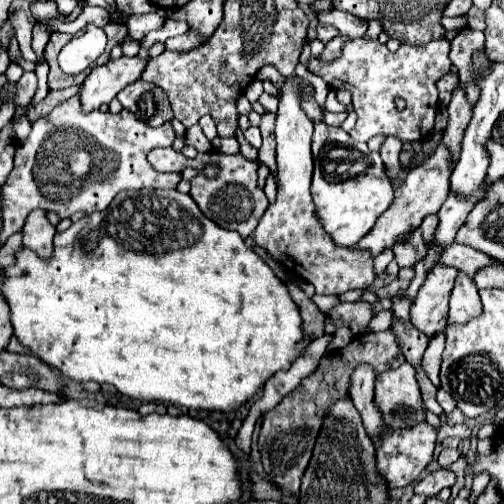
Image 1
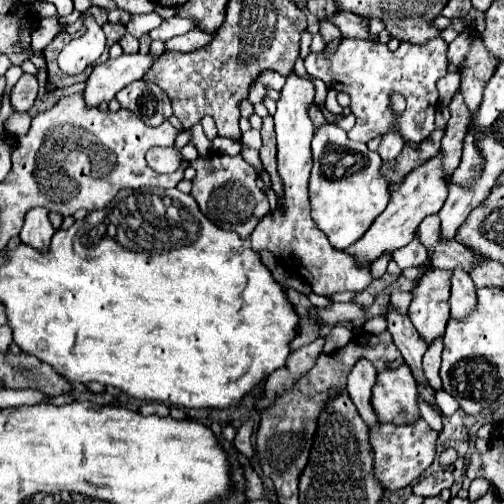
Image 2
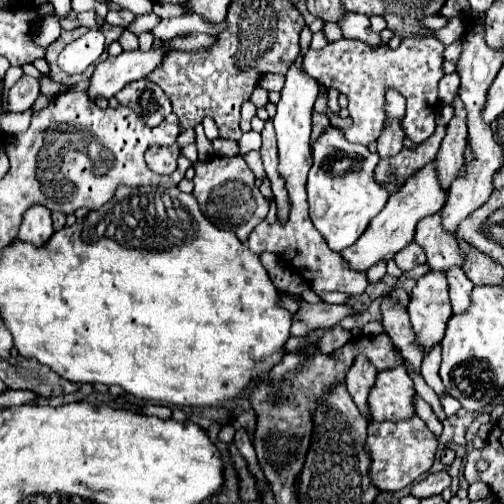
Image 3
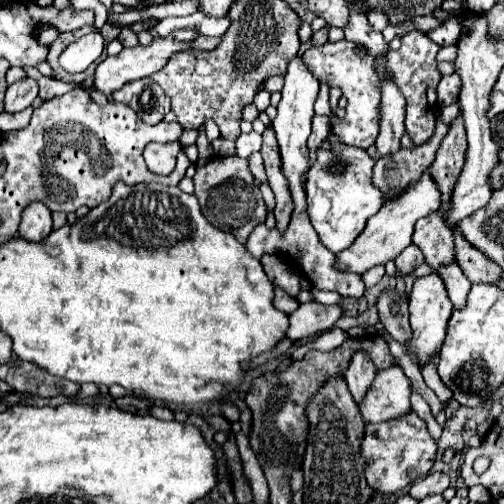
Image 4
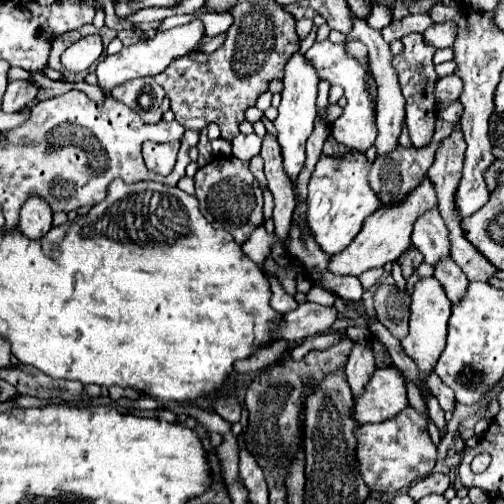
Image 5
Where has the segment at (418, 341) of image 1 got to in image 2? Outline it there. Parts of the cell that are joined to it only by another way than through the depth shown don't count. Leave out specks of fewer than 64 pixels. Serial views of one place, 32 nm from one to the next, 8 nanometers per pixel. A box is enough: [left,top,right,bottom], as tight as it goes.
[386,306,429,386]

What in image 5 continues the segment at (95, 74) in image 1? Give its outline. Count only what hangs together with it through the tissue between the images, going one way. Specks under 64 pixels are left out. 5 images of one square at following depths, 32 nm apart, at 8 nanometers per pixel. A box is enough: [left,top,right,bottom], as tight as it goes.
[96,20,204,92]

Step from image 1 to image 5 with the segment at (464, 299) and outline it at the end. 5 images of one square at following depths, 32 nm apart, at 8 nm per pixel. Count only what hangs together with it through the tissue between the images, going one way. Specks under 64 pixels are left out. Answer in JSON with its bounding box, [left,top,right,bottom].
[434,258,468,304]

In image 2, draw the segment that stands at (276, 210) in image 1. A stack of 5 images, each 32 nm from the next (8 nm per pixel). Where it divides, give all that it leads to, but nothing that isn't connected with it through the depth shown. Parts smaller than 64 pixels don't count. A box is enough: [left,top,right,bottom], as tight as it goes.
[250,72,372,296]

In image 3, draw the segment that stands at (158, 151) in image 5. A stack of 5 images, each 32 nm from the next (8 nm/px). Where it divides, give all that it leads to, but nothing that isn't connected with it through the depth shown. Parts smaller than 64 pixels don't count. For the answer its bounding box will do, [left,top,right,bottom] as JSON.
[146,144,180,175]

